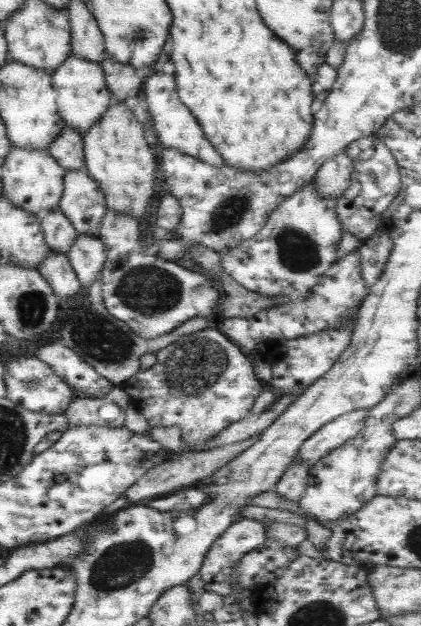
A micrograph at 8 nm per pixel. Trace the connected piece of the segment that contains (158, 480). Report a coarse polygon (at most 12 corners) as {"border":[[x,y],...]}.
{"border":[[259,439],[179,453],[124,490],[127,502],[198,486]]}

